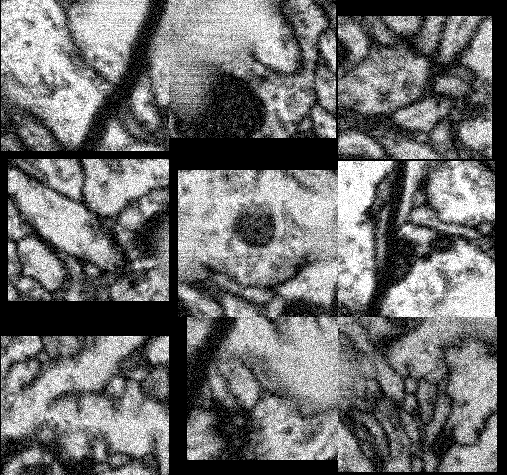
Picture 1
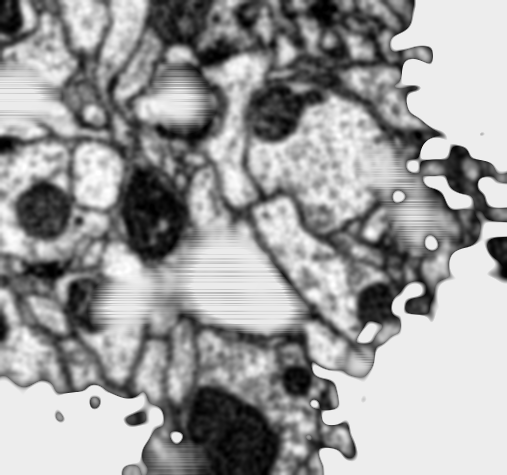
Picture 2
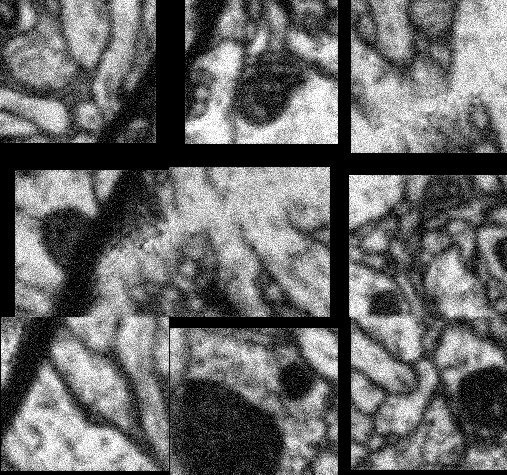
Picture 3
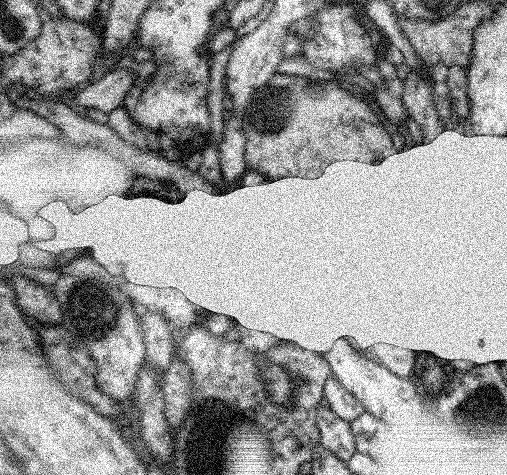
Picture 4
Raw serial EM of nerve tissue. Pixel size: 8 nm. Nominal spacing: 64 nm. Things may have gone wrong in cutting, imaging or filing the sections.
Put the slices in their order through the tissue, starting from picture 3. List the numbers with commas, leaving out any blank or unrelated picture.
3, 2, 4, 1

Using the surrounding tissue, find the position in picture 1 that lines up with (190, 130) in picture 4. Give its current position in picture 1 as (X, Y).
(354, 297)

